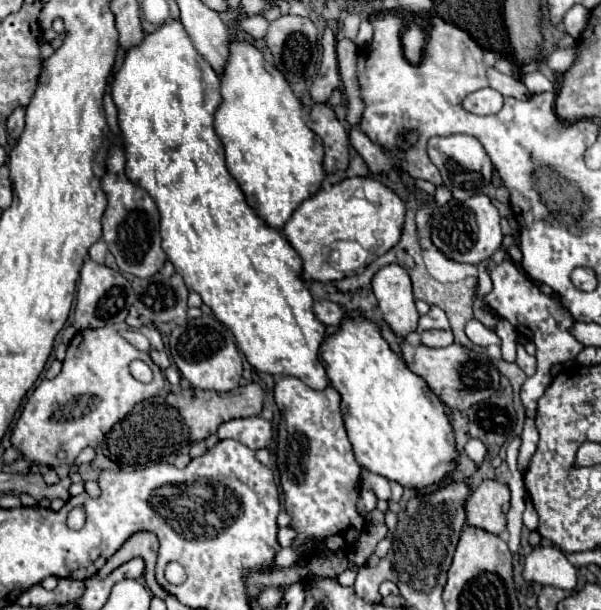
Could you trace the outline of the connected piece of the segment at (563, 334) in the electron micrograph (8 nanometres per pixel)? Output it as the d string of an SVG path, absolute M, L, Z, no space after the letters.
M505 258L501 264L497 264L497 268L493 268L491 280L493 280L493 290L487 294L485 304L499 318L509 320L515 326L519 336L535 342L535 346L537 346L537 354L535 354L537 356L537 372L533 376L527 377L521 388L521 400L525 406L525 414L527 414L527 418L535 418L537 400L543 396L545 388L551 384L551 366L573 360L583 350L581 342L577 342L569 334L569 326L573 326L575 320L567 310L563 310L559 306L557 298L539 292L537 284L529 282L529 278L525 278L525 274L509 258Z

